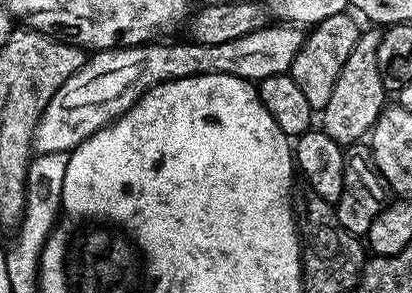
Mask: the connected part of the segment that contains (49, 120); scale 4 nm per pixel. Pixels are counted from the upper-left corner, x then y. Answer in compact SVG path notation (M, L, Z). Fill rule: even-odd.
M268 24L256 32L250 32L248 36L240 36L240 40L228 40L228 44L200 44L189 40L183 40L183 42L158 40L153 44L116 46L112 50L99 50L91 53L84 65L58 89L56 96L52 96L52 100L46 106L34 129L33 149L38 154L69 152L76 149L81 142L88 140L88 136L100 132L106 126L111 126L122 114L128 113L151 88L158 86L161 82L180 80L193 74L231 74L257 83L268 76L287 73L294 63L294 58L302 48L304 34L298 31L301 29L297 25L278 25L282 26Z

